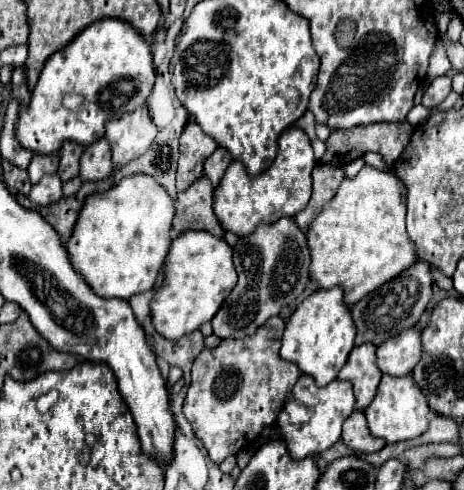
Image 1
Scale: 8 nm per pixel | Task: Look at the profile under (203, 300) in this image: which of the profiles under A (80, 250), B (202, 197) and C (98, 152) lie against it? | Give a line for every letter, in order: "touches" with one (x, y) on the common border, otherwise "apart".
A: touches (167, 254)
B: touches (205, 231)
C: apart

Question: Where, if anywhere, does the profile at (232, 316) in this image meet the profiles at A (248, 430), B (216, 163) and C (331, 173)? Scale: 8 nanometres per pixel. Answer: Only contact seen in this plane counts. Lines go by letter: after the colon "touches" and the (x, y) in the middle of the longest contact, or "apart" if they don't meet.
A: touches (242, 337)
B: apart
C: touches (298, 225)

